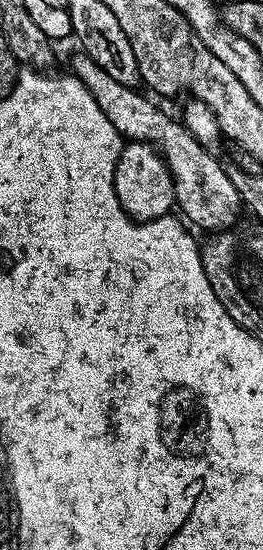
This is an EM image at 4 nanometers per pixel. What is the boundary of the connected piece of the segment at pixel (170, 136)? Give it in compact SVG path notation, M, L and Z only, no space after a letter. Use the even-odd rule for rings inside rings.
M76 53L71 59L70 70L83 82L85 89L89 89L89 93L93 93L97 105L101 107L101 111L113 123L113 127L117 129L122 138L132 142L150 143L161 152L167 168L170 169L171 179L174 181L174 195L178 212L180 210L183 213L184 217L182 216L182 218L186 222L191 221L195 226L207 230L207 233L232 228L229 226L236 221L239 213L243 211L240 195L228 177L226 166L221 165L208 148L201 146L180 120L169 117L151 100L143 96L139 89L121 85L121 81L113 81L113 77L109 77L109 73L105 73L105 69L101 69L101 65L97 65L88 55Z

